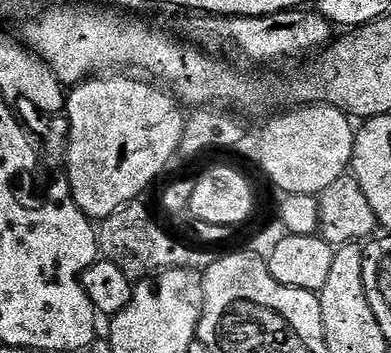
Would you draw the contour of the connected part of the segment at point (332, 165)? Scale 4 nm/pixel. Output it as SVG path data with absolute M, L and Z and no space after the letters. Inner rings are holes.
M327 103L300 105L297 108L297 111L288 111L265 125L260 135L260 167L268 174L269 181L284 195L306 193L319 196L326 185L338 181L338 177L345 175L351 168L356 131L352 127L353 120L345 112Z

